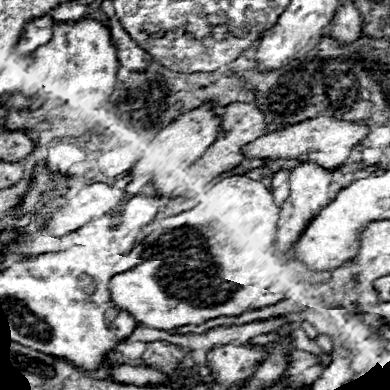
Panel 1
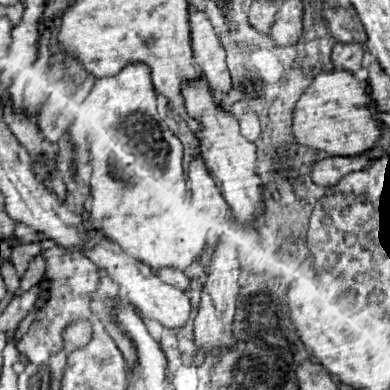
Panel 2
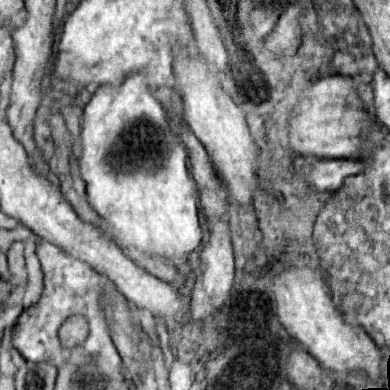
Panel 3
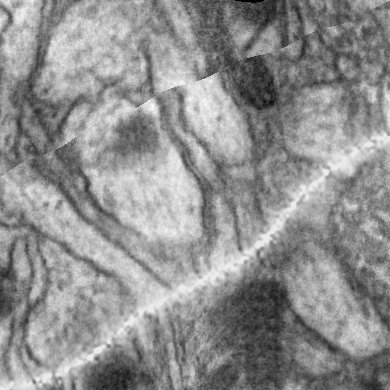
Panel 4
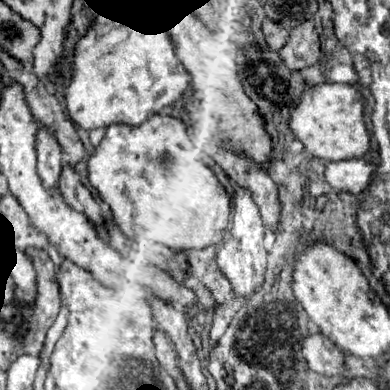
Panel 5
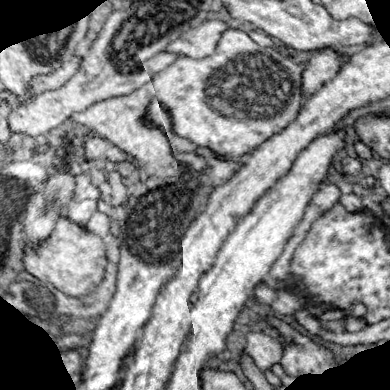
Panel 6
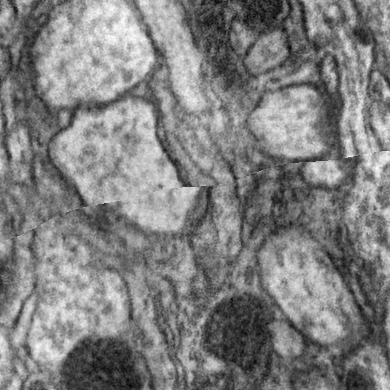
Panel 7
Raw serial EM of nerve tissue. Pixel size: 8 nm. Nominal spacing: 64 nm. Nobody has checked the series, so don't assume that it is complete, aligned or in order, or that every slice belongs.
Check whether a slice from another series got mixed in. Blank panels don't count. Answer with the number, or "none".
6

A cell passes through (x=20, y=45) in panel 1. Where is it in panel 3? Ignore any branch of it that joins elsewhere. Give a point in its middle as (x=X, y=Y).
(x=389, y=106)

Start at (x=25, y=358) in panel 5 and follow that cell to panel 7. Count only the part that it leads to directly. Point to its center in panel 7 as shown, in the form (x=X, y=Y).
(x=0, y=357)

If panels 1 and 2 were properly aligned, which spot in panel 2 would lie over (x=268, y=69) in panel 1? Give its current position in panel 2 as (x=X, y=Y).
(x=300, y=302)

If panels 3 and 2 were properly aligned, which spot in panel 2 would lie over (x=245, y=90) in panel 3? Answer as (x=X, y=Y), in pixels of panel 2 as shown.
(x=241, y=87)

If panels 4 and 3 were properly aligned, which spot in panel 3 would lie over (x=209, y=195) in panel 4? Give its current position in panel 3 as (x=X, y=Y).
(x=205, y=195)

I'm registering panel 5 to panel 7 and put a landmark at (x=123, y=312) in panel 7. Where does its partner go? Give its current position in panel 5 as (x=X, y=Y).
(x=149, y=325)

